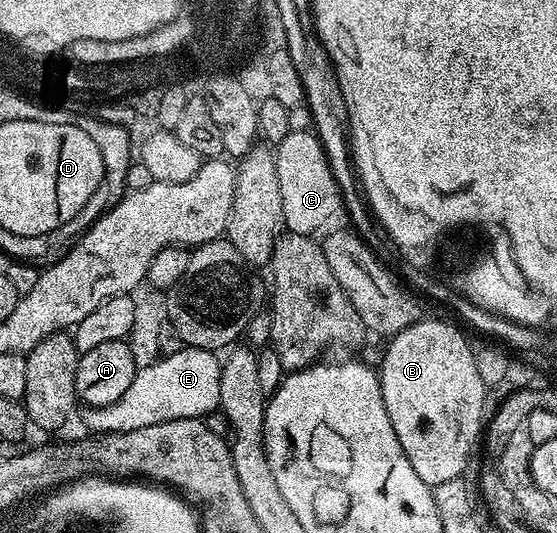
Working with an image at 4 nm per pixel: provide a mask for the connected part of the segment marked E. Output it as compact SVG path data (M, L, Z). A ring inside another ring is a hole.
M193 346L181 348L173 354L157 357L157 362L149 366L141 365L137 369L130 388L114 404L109 406L90 406L79 411L80 418L96 430L97 435L117 434L118 432L134 432L134 428L150 428L150 424L162 424L166 420L182 420L183 418L199 418L211 415L219 407L219 374L221 359L213 351L199 350Z

